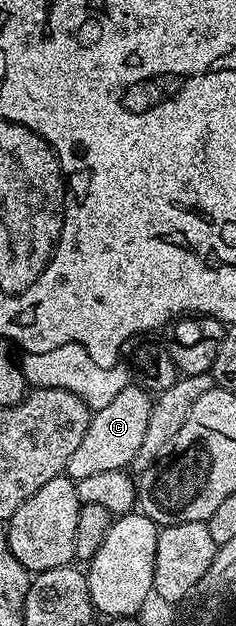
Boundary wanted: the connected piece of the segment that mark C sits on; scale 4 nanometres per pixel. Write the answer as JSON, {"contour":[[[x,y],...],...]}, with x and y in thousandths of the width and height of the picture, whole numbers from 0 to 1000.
{"contour":[[[593,615],[517,617],[504,628],[436,653],[390,658],[369,692],[352,692],[352,704],[318,724],[301,724],[301,736],[284,736],[275,757],[322,768],[352,762],[390,762],[398,756],[470,756],[542,748],[564,738],[572,724],[589,724],[589,711],[606,711],[606,698],[623,692],[623,673],[640,673],[648,637],[636,626]]]}

